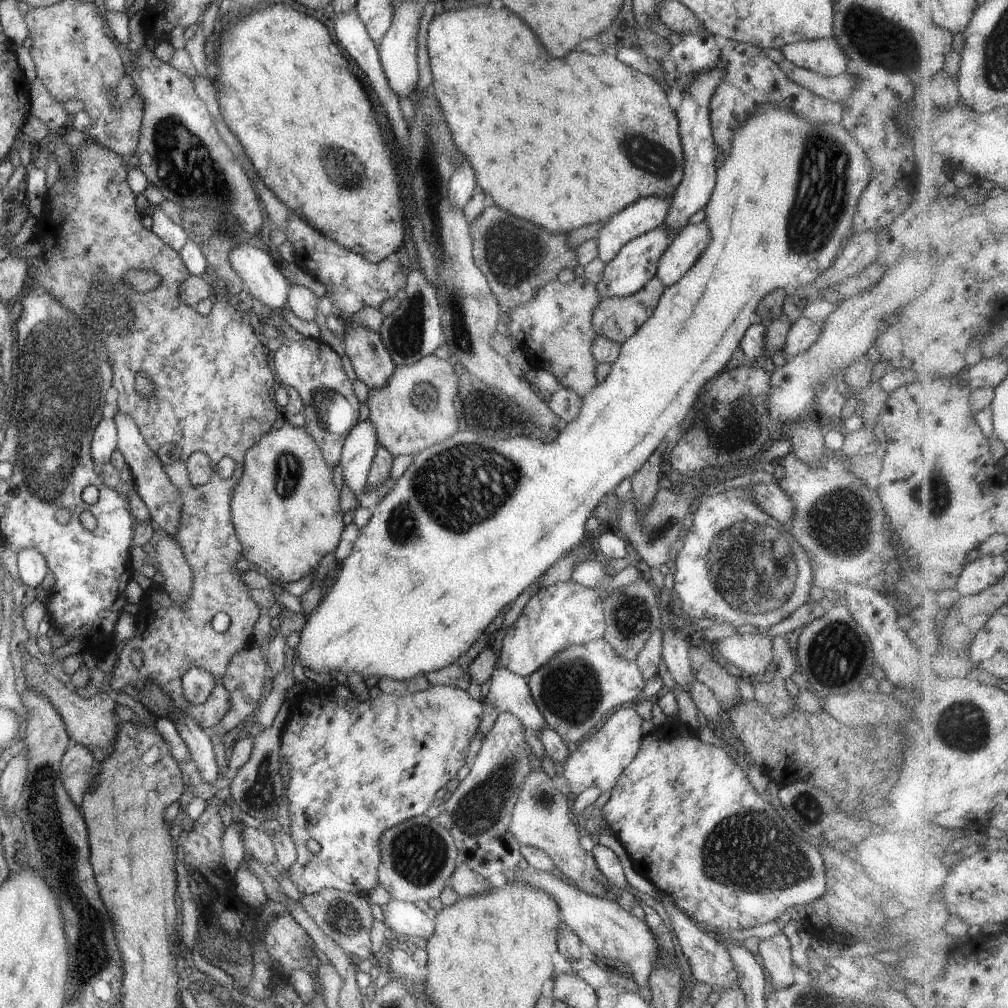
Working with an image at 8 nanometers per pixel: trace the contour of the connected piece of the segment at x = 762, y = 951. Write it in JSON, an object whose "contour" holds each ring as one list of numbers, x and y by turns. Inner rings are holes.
{"contour":[[783,933,762,939,758,944,758,953,763,960,763,968,771,975,774,988,793,984,793,966,789,955,789,940]]}

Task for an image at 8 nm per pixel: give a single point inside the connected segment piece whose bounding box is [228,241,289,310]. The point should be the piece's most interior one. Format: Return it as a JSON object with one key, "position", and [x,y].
{"position":[260,275]}

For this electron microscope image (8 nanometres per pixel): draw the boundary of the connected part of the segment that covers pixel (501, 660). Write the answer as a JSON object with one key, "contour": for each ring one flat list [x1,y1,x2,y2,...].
{"contour":[[570,578,563,582,541,587,525,603,516,621,507,627,498,652,497,664,524,677,538,669,547,659,559,652,559,649,565,648,567,645,578,645,594,641,601,637,604,633,606,622,602,612,602,600,599,599,597,594,597,590,581,586]]}

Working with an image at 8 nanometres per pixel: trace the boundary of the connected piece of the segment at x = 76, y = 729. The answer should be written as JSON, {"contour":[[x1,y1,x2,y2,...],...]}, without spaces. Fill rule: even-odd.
{"contour":[[25,650,23,652,22,671,25,674,24,684,27,689,42,694,53,705,53,708,59,713,60,719,63,721,69,744,79,743,86,747,95,744,99,749,108,750,110,744,115,740,116,728,121,723,113,712,113,707,117,704,113,701,108,689,101,688,97,694,80,697,75,693,75,690,70,689,56,679,54,673,47,671,35,657,31,657]]}

